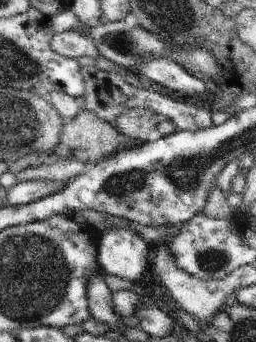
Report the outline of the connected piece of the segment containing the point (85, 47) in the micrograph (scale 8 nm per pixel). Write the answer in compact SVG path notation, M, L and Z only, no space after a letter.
M74 29L55 33L50 45L60 55L74 59L81 56L92 56L95 59L101 55L98 46L90 36Z

